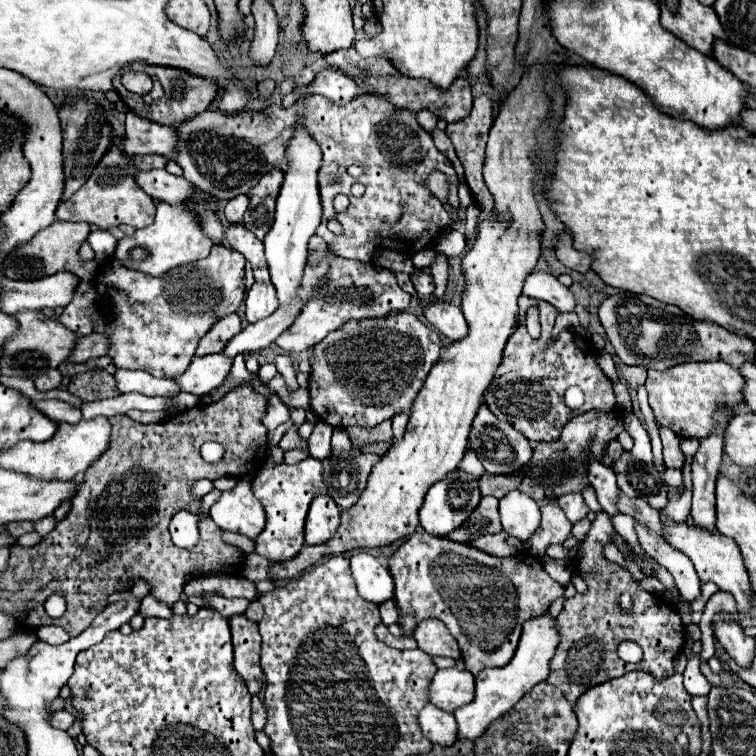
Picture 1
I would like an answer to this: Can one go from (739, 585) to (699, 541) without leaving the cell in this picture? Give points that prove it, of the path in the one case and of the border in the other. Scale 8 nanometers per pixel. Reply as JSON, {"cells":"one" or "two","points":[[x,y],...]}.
{"cells":"one","points":[[729,580]]}

